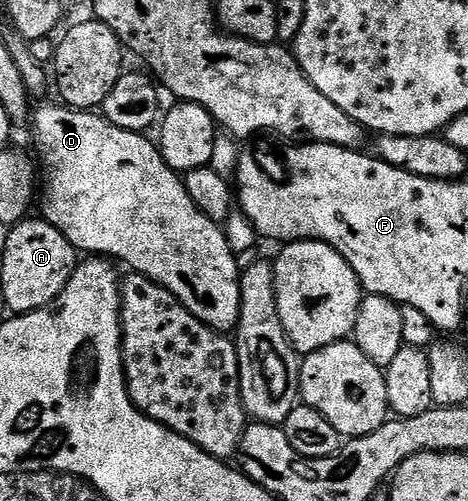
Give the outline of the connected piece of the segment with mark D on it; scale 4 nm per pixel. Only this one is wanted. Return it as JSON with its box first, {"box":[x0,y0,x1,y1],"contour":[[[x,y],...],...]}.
{"box":[31,102,241,333],"contour":[[[60,102],[45,104],[38,112],[36,109],[31,116],[32,128],[39,172],[45,175],[45,197],[39,200],[43,219],[63,233],[78,253],[122,260],[129,270],[175,294],[199,322],[214,332],[232,333],[241,305],[238,253],[231,250],[224,227],[207,218],[207,214],[191,202],[184,179],[167,166],[160,147],[154,141],[152,144],[148,135],[115,126],[100,111],[70,108]]]}

